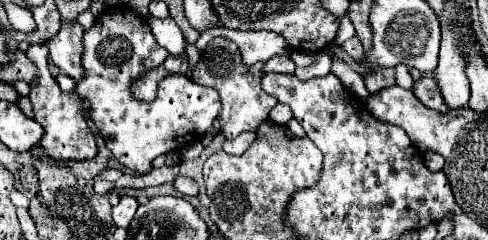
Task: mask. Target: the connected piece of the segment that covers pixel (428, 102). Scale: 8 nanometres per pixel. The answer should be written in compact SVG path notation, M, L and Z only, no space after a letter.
M423 75L419 81L415 81L415 95L429 109L435 109L439 113L447 113L449 111L449 107L445 107L445 103L443 103L443 97L441 97L433 77Z

